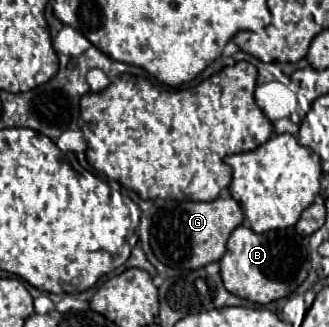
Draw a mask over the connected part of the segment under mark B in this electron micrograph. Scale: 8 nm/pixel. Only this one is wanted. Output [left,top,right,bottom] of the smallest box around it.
[219,224,307,304]

